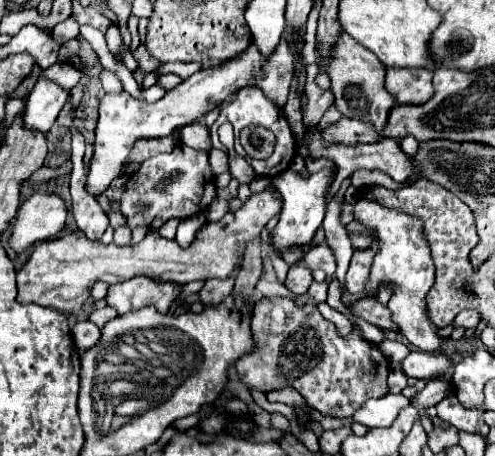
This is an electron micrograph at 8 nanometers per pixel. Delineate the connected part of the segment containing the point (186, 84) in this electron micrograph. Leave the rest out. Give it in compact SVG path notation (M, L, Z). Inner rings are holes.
M286 29L278 47L272 55L264 57L260 49L252 43L242 55L236 55L234 59L228 59L226 63L210 69L202 69L194 73L192 77L184 79L178 87L170 89L160 101L146 103L134 99L130 93L106 93L98 107L98 125L95 129L94 154L90 161L88 171L88 183L86 189L94 197L104 193L114 177L120 177L124 173L122 165L126 161L126 155L130 153L136 139L142 137L166 137L172 135L178 127L190 125L196 119L208 115L214 107L224 103L234 91L244 87L258 87L264 91L268 99L272 99L278 107L286 105L290 81L294 77L294 47L300 45L304 39L300 33Z

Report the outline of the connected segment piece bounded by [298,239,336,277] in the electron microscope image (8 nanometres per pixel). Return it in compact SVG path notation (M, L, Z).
M324 239L318 245L314 245L306 253L304 261L300 261L298 265L304 265L304 267L310 267L310 269L322 269L328 277L332 277L334 271L336 271L336 257L334 257L334 251L328 247L328 243Z

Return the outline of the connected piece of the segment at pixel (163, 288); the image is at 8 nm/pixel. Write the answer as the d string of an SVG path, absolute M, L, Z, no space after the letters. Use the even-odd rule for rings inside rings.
M138 275L124 283L112 285L108 289L106 301L120 315L136 311L136 309L144 309L148 305L154 305L160 313L168 313L170 303L180 293L182 293L182 285L178 285L178 283L160 283L156 279Z

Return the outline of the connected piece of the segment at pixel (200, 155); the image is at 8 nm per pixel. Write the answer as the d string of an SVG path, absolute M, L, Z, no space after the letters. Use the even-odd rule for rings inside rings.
M176 145L176 149L168 155L156 155L150 157L142 163L142 167L126 181L126 189L122 193L122 205L120 213L126 217L126 225L130 229L144 225L152 229L162 227L168 219L186 219L192 215L198 215L200 211L208 209L208 205L216 197L216 187L214 187L214 173L208 163L208 153L206 151L196 151L186 145ZM138 201L152 203L146 213L136 215L134 205Z

